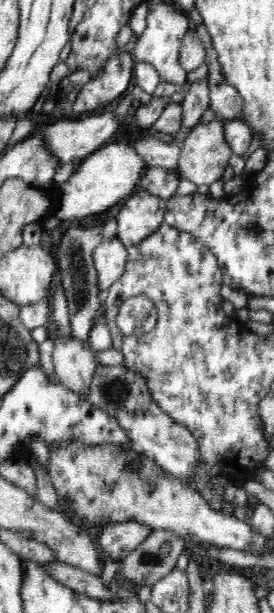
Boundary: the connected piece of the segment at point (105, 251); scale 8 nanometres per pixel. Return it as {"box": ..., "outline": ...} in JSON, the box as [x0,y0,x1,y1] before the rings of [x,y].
{"box":[93,237,128,302],"outline":[[[115,237],[101,241],[93,251],[93,262],[97,271],[98,287],[101,302],[107,298],[107,288],[111,286],[125,270],[128,248]]]}

